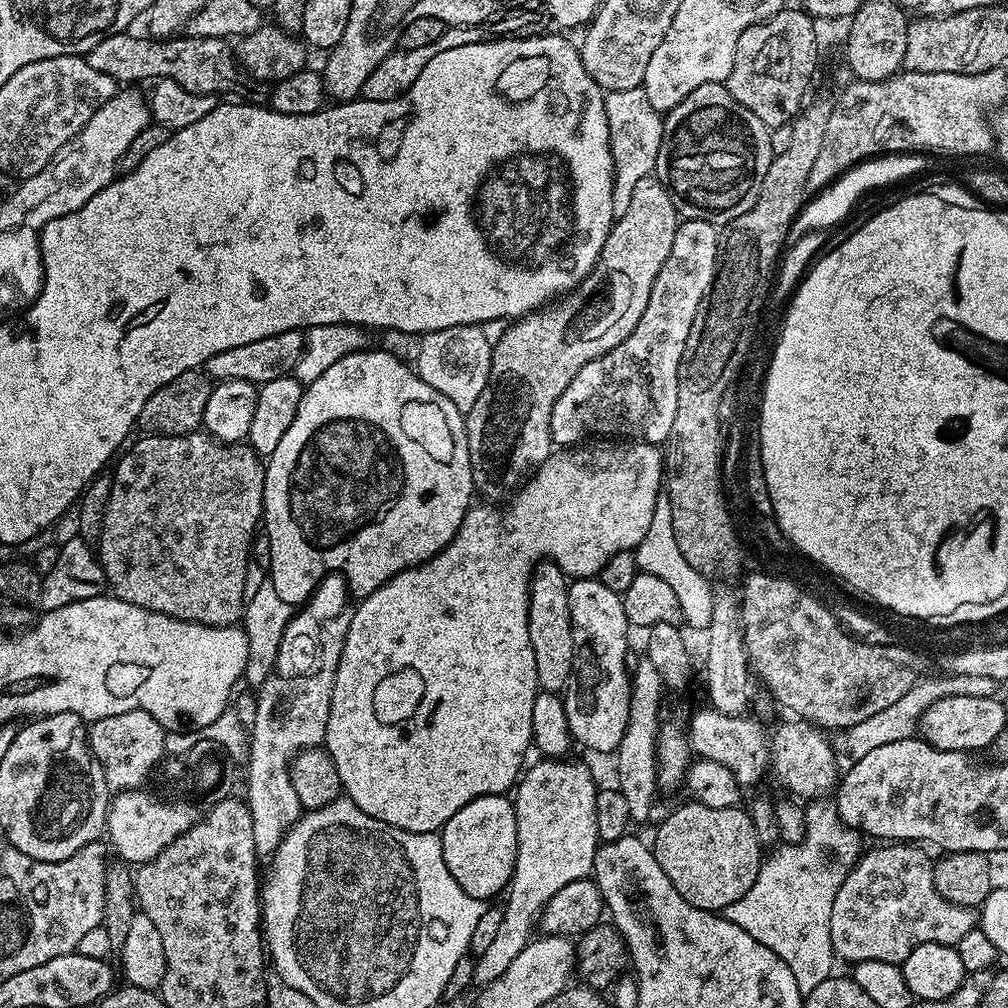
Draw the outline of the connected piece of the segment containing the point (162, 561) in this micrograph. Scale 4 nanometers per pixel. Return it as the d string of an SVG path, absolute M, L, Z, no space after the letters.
M197 430L191 432L189 436L141 435L135 441L133 448L125 451L115 464L116 472L111 473L110 502L106 506L106 518L102 522L102 534L98 541L100 565L111 595L117 596L119 600L130 602L134 606L142 606L142 610L154 610L158 614L166 614L170 618L178 618L186 622L198 622L211 628L235 625L244 614L246 589L249 587L248 560L250 564L252 542L264 515L265 461L247 442L221 444L203 431Z

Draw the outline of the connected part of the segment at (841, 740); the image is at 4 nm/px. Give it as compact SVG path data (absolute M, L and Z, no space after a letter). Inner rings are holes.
M971 674L943 675L917 680L914 686L910 686L910 690L906 690L906 694L902 694L902 698L898 698L898 702L886 706L886 710L872 715L871 718L865 718L865 720L858 722L854 726L837 731L830 740L833 749L841 757L849 756L849 761L855 762L866 758L866 754L870 754L870 750L875 750L878 746L886 746L886 742L898 742L899 740L909 739L913 735L914 725L919 721L921 713L942 698L997 695L998 681L994 678L977 678L971 676Z

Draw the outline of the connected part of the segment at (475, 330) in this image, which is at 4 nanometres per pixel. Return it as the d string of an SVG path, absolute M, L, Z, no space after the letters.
M463 324L462 326L446 326L446 330L434 330L423 333L419 337L420 349L416 352L414 367L426 382L426 386L434 386L438 394L446 394L458 410L467 414L478 402L478 394L486 390L486 382L490 378L492 365L493 341L488 340L485 329L478 324Z

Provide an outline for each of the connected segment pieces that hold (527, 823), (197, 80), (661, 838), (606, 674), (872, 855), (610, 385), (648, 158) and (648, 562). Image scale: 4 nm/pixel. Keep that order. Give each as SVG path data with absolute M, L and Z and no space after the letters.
M537 759L537 764L532 769L529 767L515 785L518 826L516 869L512 871L512 879L506 889L508 901L502 904L504 913L502 923L498 925L498 934L475 961L474 980L477 985L494 982L494 978L498 978L506 966L522 954L528 941L533 939L532 927L537 927L546 902L550 902L562 886L570 886L570 882L592 876L600 840L594 814L598 783L586 765L572 759Z
M127 31L102 38L102 42L98 42L98 46L94 46L94 50L86 54L90 66L108 74L120 86L136 86L141 83L139 80L173 80L186 90L203 96L216 96L240 84L242 68L237 63L233 45L227 39L198 38L187 34L179 38L132 35L131 31Z
M687 803L661 822L654 843L656 861L662 866L662 874L674 882L674 890L690 906L720 914L754 885L762 861L762 847L743 807L715 808Z
M576 578L568 585L574 630L576 693L564 700L573 741L592 752L615 753L630 716L632 682L623 659L630 648L628 622L621 593L602 586L598 578Z
M888 842L885 843L883 846L876 846L876 847L880 847L880 848L872 848L869 850L868 853L867 851L865 851L863 855L859 857L856 863L853 864L853 866L848 869L847 876L842 882L841 888L838 890L838 894L835 895L833 914L830 917L830 940L833 943L833 950L835 952L835 955L839 957L841 961L842 959L848 960L847 963L849 965L854 965L857 964L858 962L890 962L891 964L903 965L904 960L906 958L910 958L910 954L918 946L922 946L926 942L934 942L935 944L951 944L954 946L956 943L958 943L959 940L961 940L962 938L966 938L966 934L970 934L970 930L972 928L977 927L978 924L977 909L967 908L966 906L954 906L954 902L946 902L946 898L942 898L942 894L938 894L938 890L934 890L934 874L932 873L933 861L931 859L928 860L927 854L924 853L922 849L920 849L923 847L917 846L915 843L912 842Z
M681 219L674 234L674 246L670 246L670 255L666 257L666 266L662 266L662 270L658 270L658 278L654 278L650 302L646 302L646 310L642 318L638 318L638 326L630 330L630 338L614 346L614 350L586 362L586 366L574 374L574 382L570 382L570 386L562 390L558 402L554 402L554 411L550 414L553 445L576 446L589 438L631 438L657 446L667 441L674 413L678 410L678 368L682 350L686 346L686 338L690 338L694 314L698 314L698 306L714 282L719 237L715 224Z
M643 87L609 92L604 97L604 105L612 139L614 217L618 218L626 214L627 208L630 207L630 198L634 198L638 181L655 173L658 150L662 146L664 116L656 112L654 106L650 106L650 98L646 98Z
M661 498L654 506L654 518L650 518L650 530L646 530L646 538L634 550L636 567L641 573L649 572L662 578L678 596L682 606L684 624L687 627L707 629L712 609L713 585L708 584L709 577L705 573L694 570L686 558L682 558L682 550L678 550L678 538L674 538L674 517L670 514L670 502Z

